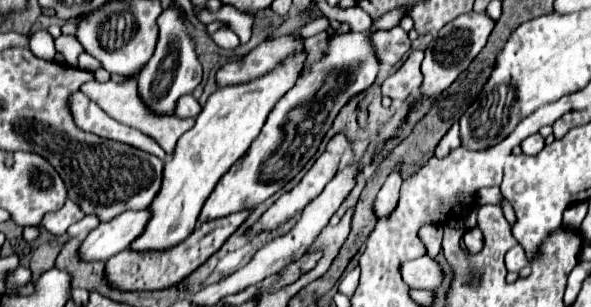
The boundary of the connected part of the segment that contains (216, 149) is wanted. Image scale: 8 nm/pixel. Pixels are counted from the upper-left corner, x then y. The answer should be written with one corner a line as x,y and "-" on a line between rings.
306,50
284,58
280,66
270,70
270,74
250,80
250,84
224,86
208,96
202,112
196,118
196,126
188,130
182,140
178,140
172,162
170,158
166,160
162,192
158,192
154,204
150,204
150,212
154,212
154,216
146,226
146,232
142,232
142,236
138,236
130,248
168,248
170,244
190,236
190,232
196,228
204,200
210,196
224,172
228,172
228,168
248,150
280,96
296,84
304,60

